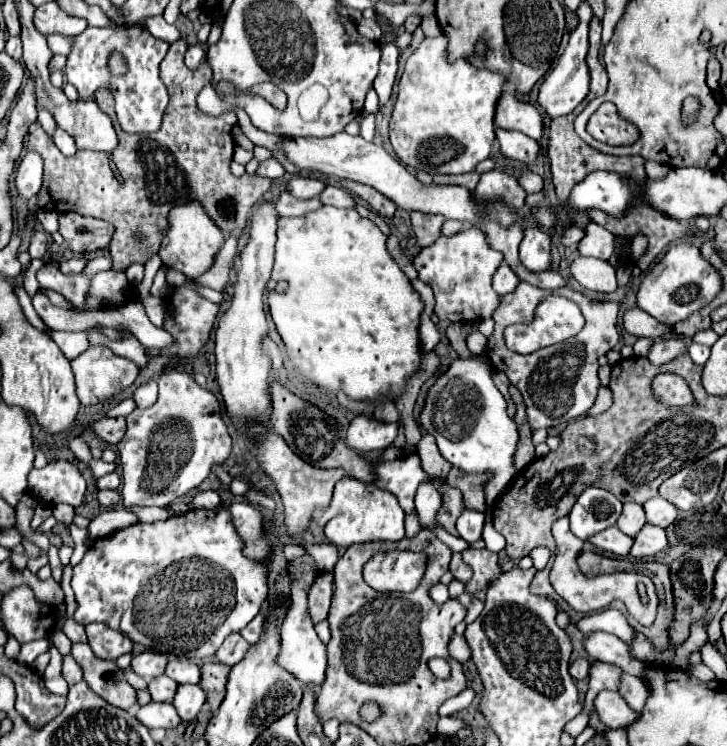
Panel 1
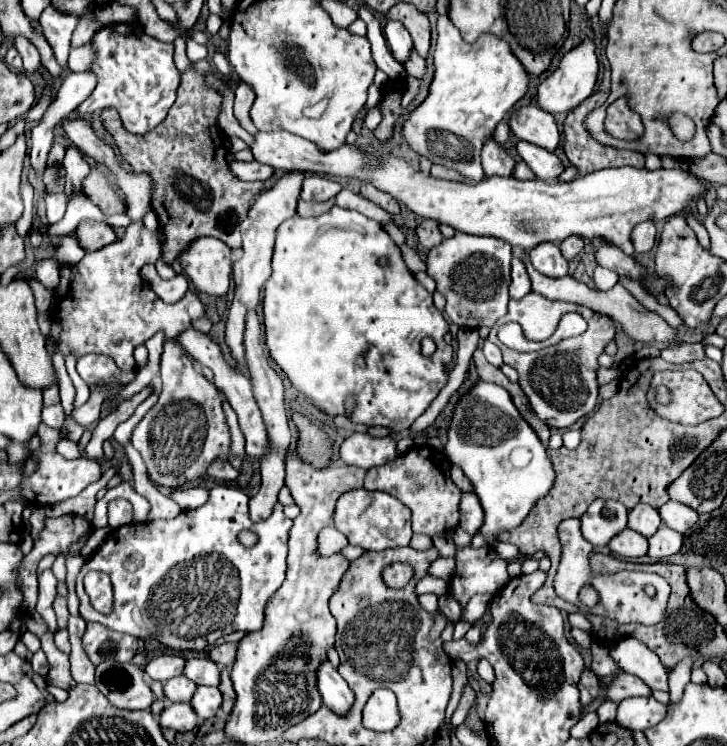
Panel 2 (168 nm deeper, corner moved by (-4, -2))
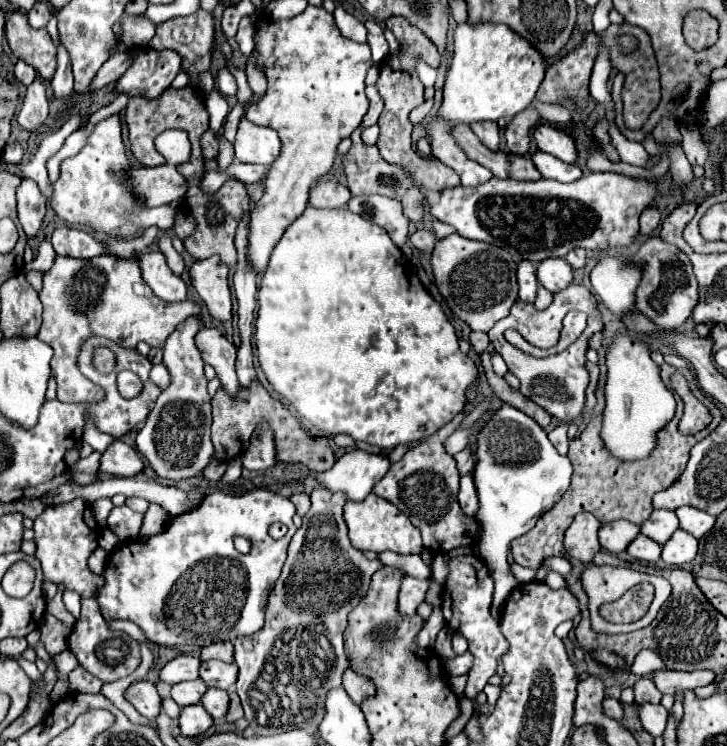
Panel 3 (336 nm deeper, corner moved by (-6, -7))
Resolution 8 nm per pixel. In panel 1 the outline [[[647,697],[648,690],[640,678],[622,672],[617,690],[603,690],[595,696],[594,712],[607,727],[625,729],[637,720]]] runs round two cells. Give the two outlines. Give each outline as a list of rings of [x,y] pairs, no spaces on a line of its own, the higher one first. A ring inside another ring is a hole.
[[[622,672],[617,691],[633,712],[641,712],[648,697],[648,690],[646,689],[646,685],[640,681],[639,677]]]
[[[603,690],[595,696],[594,712],[600,721],[612,729],[626,728],[638,718],[638,712],[633,712],[617,690]]]

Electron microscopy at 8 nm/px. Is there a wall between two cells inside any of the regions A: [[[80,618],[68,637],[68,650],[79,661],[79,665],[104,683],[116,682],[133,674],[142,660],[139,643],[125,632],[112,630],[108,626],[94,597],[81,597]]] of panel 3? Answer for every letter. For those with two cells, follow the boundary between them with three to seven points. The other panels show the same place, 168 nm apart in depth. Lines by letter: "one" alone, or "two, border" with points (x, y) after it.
A: one

